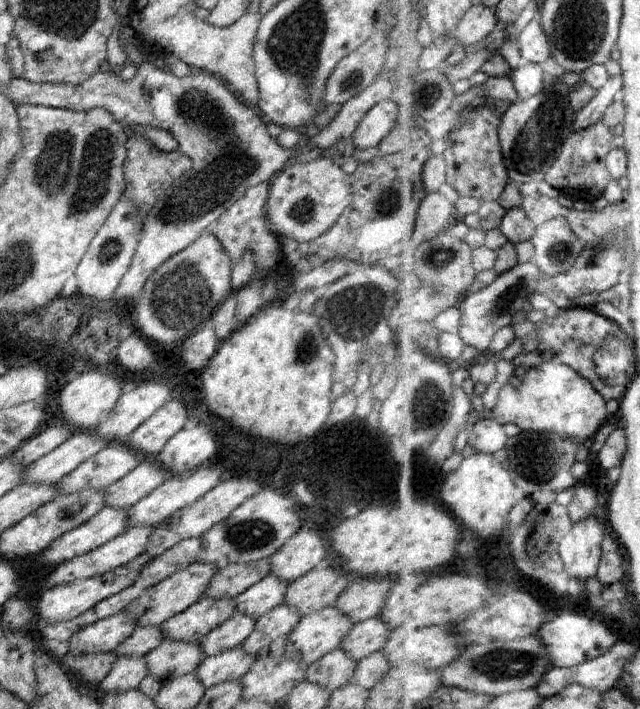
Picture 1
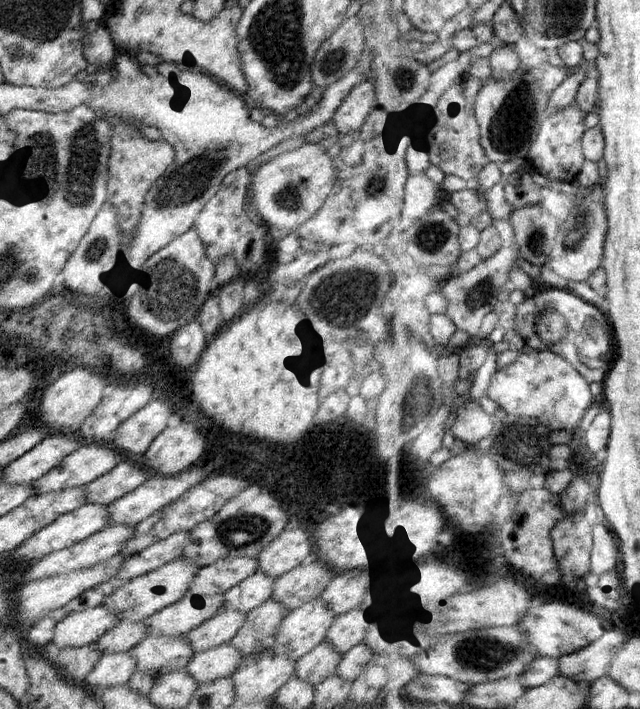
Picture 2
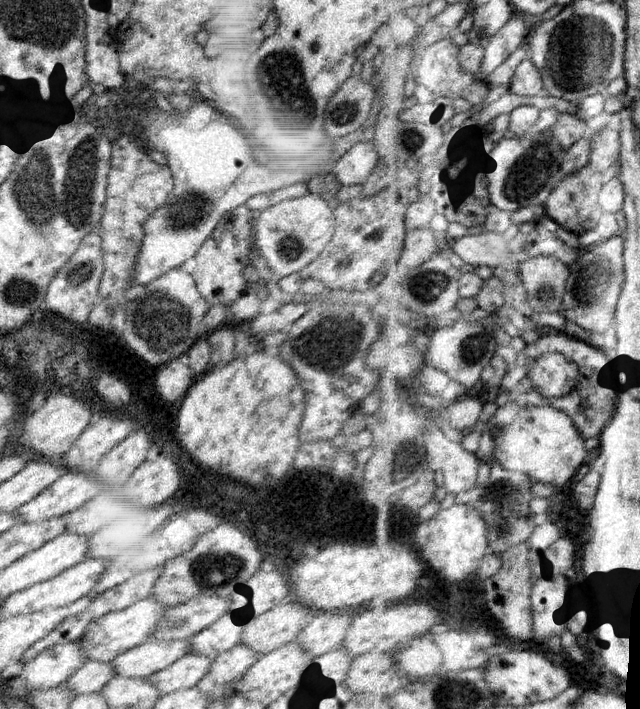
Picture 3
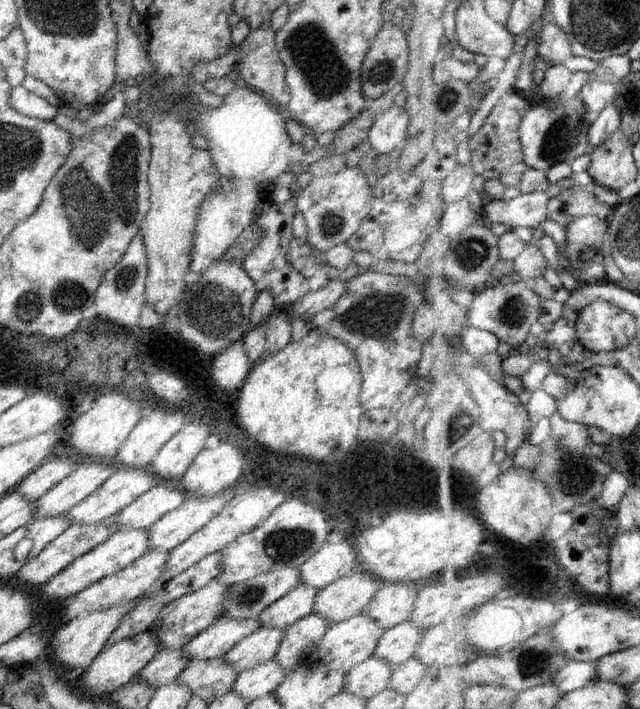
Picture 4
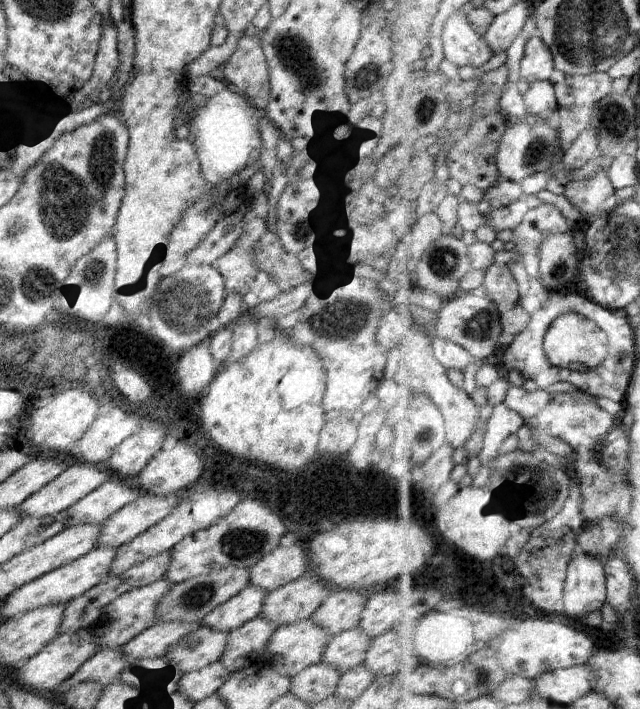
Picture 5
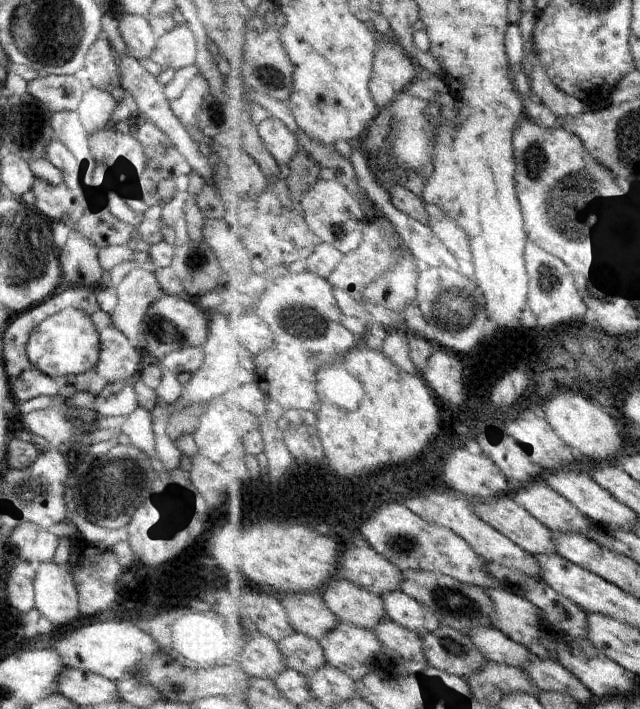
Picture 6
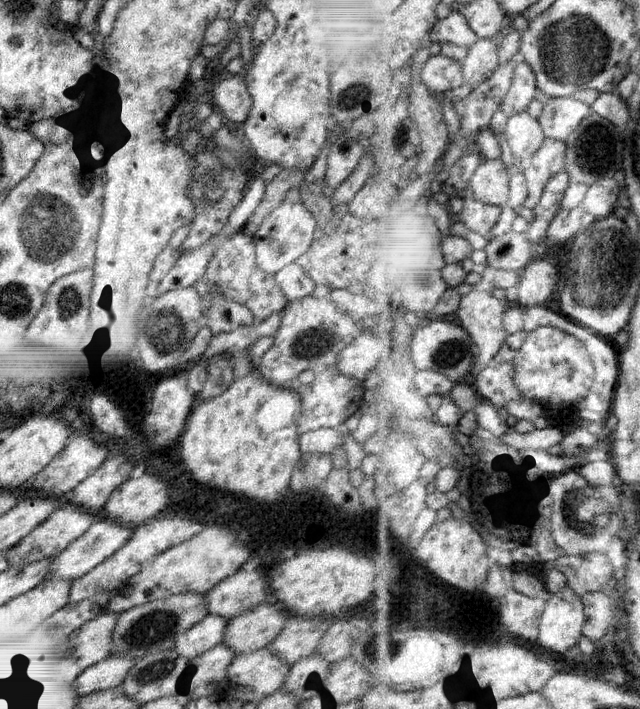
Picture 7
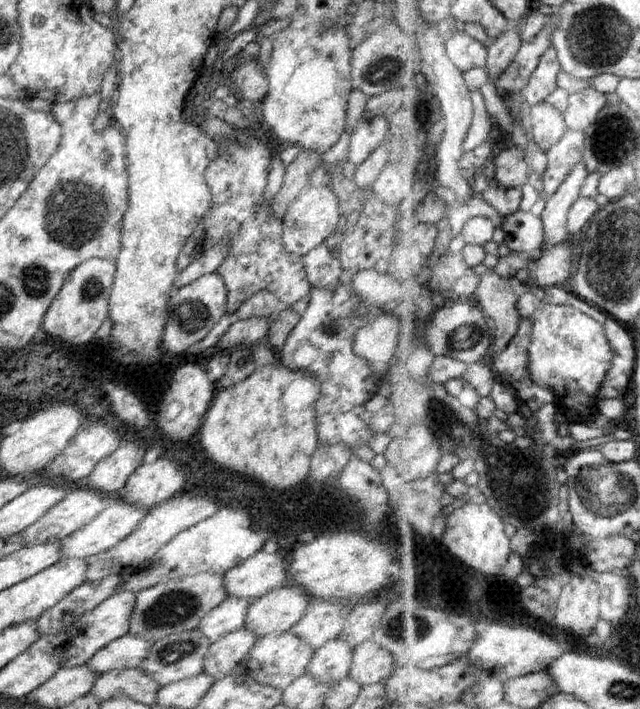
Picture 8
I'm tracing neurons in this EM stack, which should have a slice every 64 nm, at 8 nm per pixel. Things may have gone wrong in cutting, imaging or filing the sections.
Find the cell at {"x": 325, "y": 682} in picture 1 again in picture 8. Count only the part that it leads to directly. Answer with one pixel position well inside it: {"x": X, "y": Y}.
{"x": 305, "y": 695}

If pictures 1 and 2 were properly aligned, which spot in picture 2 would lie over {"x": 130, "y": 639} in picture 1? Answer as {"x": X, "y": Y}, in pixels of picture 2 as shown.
{"x": 120, "y": 629}

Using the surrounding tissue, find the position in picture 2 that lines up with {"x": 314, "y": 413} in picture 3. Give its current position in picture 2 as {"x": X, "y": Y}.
{"x": 330, "y": 371}

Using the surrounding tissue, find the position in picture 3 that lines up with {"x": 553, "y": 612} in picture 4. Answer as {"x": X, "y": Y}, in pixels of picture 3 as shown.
{"x": 474, "y": 653}

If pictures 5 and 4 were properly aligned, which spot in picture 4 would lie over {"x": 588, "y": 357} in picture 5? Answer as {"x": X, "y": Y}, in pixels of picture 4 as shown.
{"x": 621, "y": 342}

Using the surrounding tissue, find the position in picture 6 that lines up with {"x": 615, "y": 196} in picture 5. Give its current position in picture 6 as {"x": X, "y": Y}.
{"x": 24, "y": 196}

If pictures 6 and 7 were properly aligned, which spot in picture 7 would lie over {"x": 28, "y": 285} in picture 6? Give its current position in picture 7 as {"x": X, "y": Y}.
{"x": 589, "y": 306}

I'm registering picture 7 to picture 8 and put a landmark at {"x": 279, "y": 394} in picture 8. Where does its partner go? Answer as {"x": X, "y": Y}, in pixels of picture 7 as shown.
{"x": 258, "y": 415}

